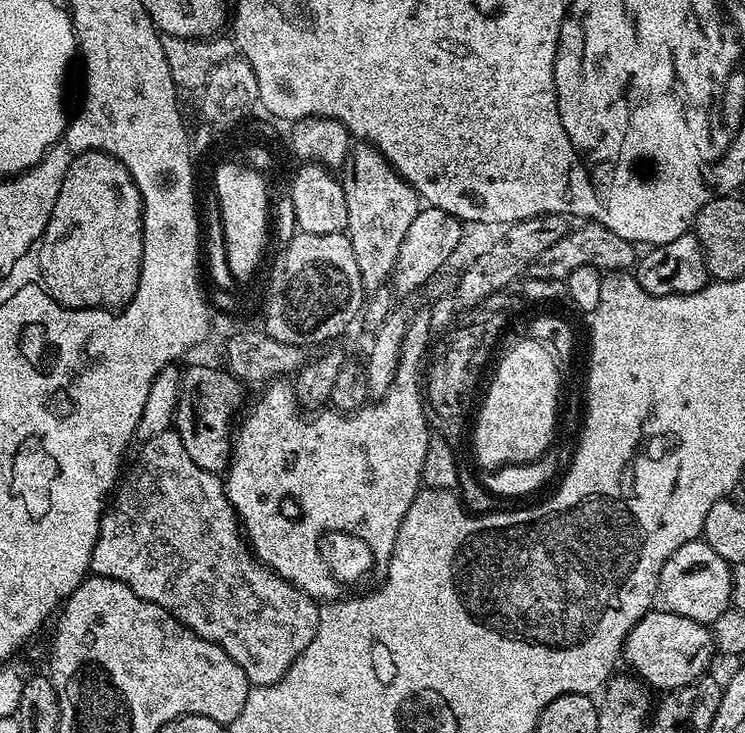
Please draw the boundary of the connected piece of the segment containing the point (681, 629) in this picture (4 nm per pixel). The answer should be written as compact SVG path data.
M648 611L624 639L623 663L628 663L633 668L629 669L652 690L671 690L693 684L709 671L708 663L714 657L711 627L682 618L682 614L656 611Z

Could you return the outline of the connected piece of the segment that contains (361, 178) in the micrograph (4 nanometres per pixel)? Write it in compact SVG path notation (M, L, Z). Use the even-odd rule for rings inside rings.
M363 142L357 143L348 153L342 169L342 183L348 215L346 235L354 246L354 258L358 258L364 291L372 294L391 277L398 262L402 238L406 238L410 222L414 222L420 213L422 201L414 189L393 170L392 163L382 155L380 149Z

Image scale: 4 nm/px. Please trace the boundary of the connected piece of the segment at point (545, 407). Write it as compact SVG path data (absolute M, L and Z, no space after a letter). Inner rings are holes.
M521 338L501 358L484 401L481 404L479 401L474 427L470 432L476 460L484 470L507 464L525 464L538 459L553 447L556 407L560 404L560 372L554 358L550 358L550 354L546 354L538 342L527 338Z

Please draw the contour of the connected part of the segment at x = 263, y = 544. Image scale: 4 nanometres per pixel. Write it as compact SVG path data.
M412 368L412 376L408 376L408 384L404 384L404 376L396 372L394 382L386 390L386 394L357 412L320 410L315 414L306 414L305 409L296 399L293 385L284 378L272 380L264 390L265 392L253 402L252 409L248 413L247 411L243 413L244 421L241 424L239 421L234 432L232 454L226 475L223 477L228 501L236 511L236 518L240 522L249 548L252 549L252 555L260 563L265 564L271 572L277 572L283 580L290 582L295 588L302 590L317 602L339 600L345 595L344 588L352 588L355 584L362 583L367 576L372 576L375 572L383 573L387 569L388 561L392 559L396 535L402 526L402 518L406 518L406 510L410 510L410 502L414 502L414 498L420 493L422 461L426 458L430 435L430 420L426 415L426 400L422 395L422 368Z

